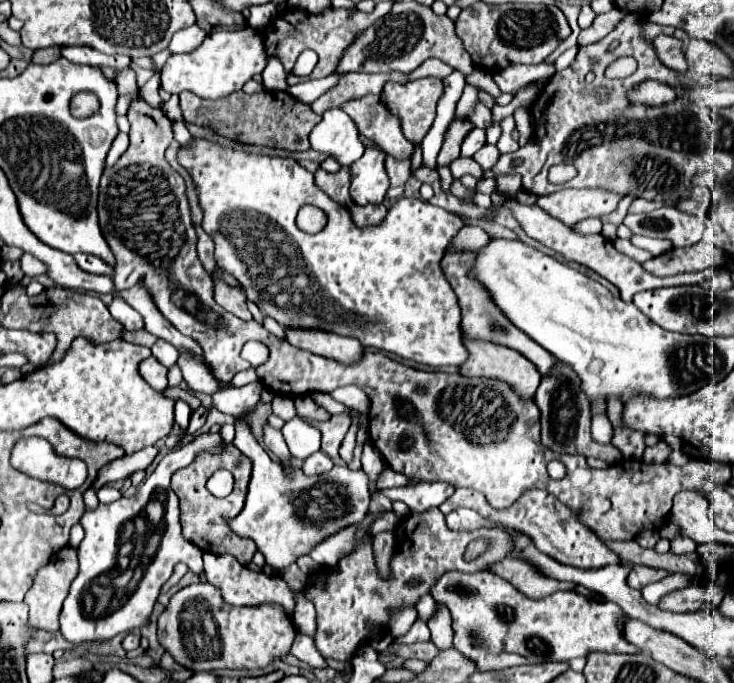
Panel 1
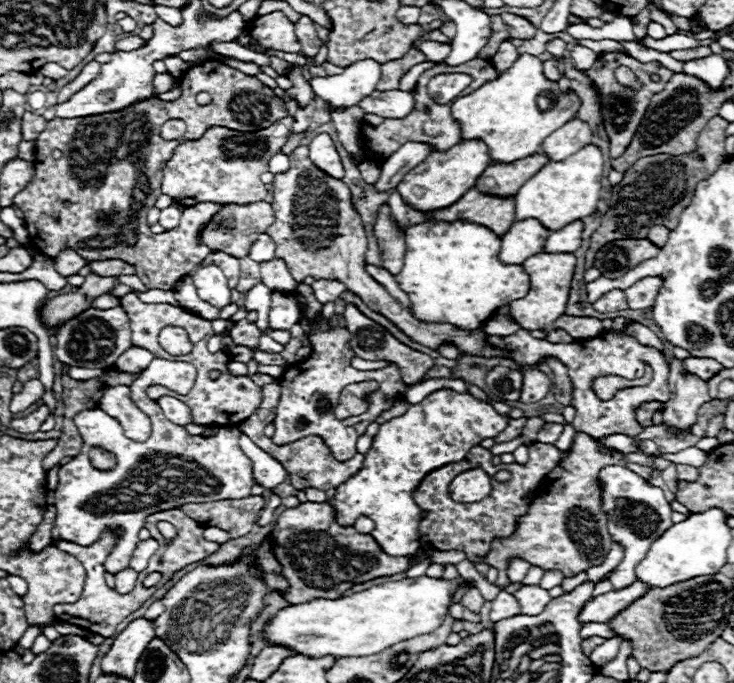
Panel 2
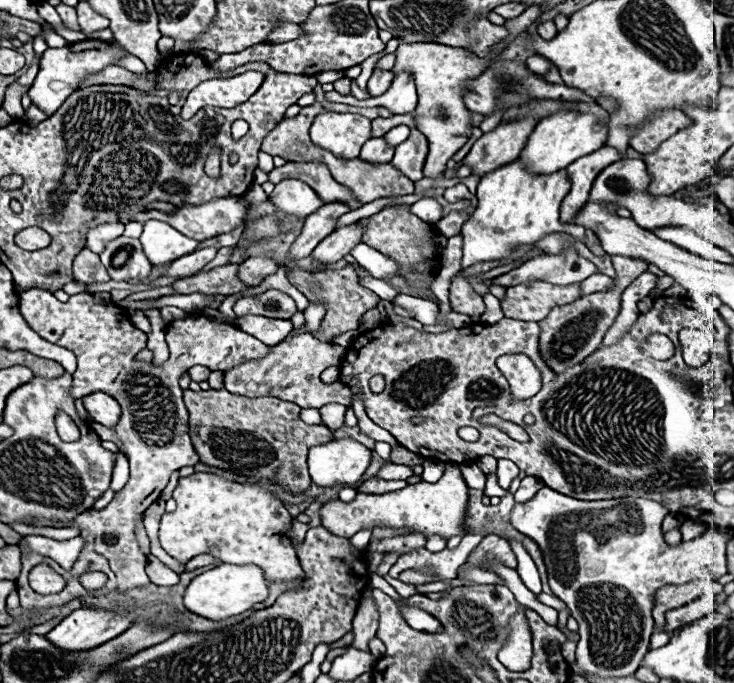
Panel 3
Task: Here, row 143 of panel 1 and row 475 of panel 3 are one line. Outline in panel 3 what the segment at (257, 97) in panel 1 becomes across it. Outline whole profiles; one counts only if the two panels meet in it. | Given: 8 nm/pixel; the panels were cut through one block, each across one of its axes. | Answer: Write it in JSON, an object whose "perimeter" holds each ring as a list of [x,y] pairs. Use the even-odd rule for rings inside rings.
{"perimeter":[[[210,388],[202,392],[184,390],[184,404],[190,412],[188,434],[200,456],[200,462],[222,470],[234,470],[236,474],[246,478],[256,478],[256,480],[272,478],[276,480],[278,486],[282,486],[286,492],[292,492],[292,494],[302,494],[310,490],[310,476],[306,466],[308,448],[334,440],[332,432],[326,426],[310,426],[300,422],[298,418],[300,408],[292,402],[280,402],[278,398],[244,398],[244,396],[228,394],[228,390],[224,388],[222,390]]]}

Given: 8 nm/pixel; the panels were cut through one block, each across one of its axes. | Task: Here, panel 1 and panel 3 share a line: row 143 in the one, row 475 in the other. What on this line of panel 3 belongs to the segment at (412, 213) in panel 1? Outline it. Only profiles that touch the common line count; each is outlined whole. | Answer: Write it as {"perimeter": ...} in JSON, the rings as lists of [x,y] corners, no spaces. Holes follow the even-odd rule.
{"perimeter":[[[192,474],[188,478],[180,478],[178,486],[174,490],[176,510],[166,512],[160,518],[160,530],[158,530],[158,542],[160,546],[178,562],[186,564],[190,558],[198,554],[212,554],[220,558],[222,562],[246,566],[254,564],[262,568],[264,578],[268,582],[296,582],[304,580],[304,570],[298,562],[298,556],[294,548],[290,546],[290,528],[292,528],[292,516],[284,508],[284,504],[274,498],[270,492],[262,490],[258,484],[236,484],[228,482],[216,474]]]}

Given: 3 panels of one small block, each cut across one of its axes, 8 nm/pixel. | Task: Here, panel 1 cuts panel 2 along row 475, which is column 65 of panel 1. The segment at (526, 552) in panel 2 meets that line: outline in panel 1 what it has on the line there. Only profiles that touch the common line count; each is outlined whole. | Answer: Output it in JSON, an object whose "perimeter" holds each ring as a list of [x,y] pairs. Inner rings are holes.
{"perimeter":[[[72,546],[62,548],[58,554],[52,556],[52,560],[42,566],[34,578],[32,588],[28,590],[24,602],[30,606],[30,620],[28,624],[38,628],[38,630],[50,630],[56,632],[58,630],[58,616],[60,616],[60,608],[64,598],[68,596],[68,588],[72,584],[72,580],[76,578],[78,572],[78,558],[76,558],[76,550]]]}

